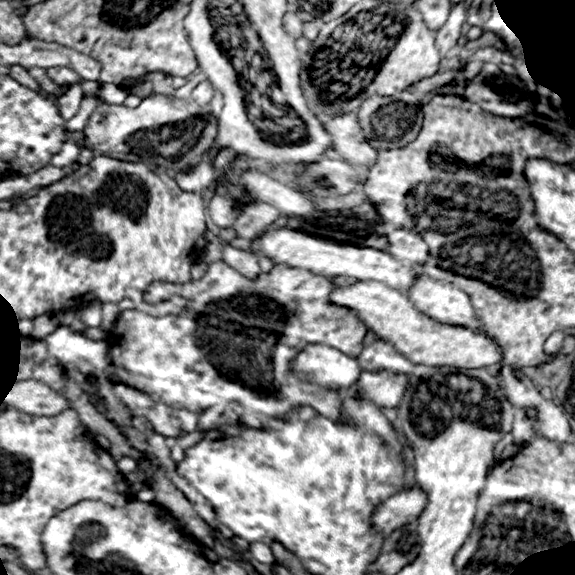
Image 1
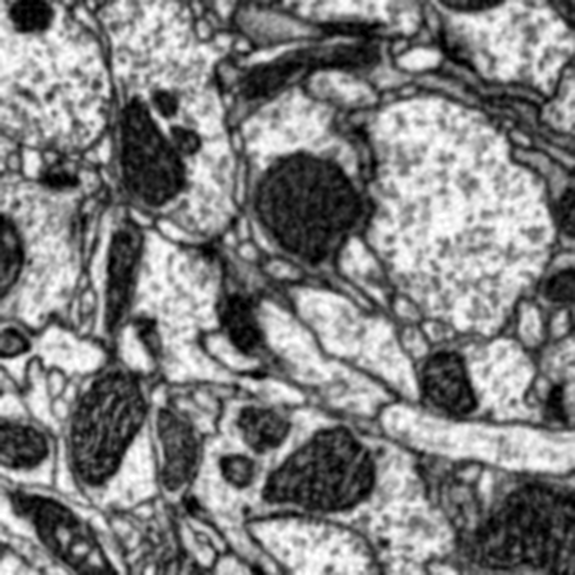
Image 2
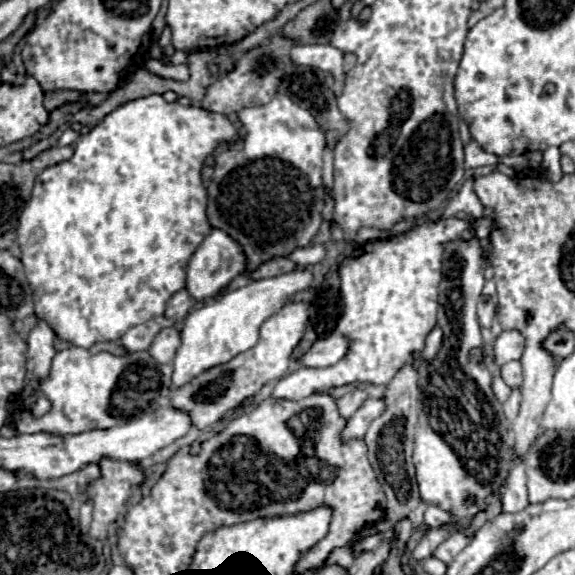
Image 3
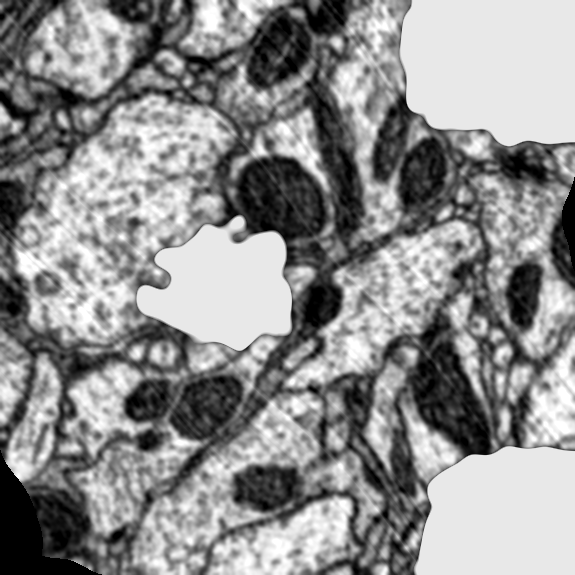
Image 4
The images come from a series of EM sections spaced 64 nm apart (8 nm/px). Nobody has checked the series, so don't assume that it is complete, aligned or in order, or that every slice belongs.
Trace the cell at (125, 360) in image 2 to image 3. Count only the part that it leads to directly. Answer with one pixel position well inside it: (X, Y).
(434, 342)

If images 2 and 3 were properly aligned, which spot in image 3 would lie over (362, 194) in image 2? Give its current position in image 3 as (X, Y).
(206, 197)

